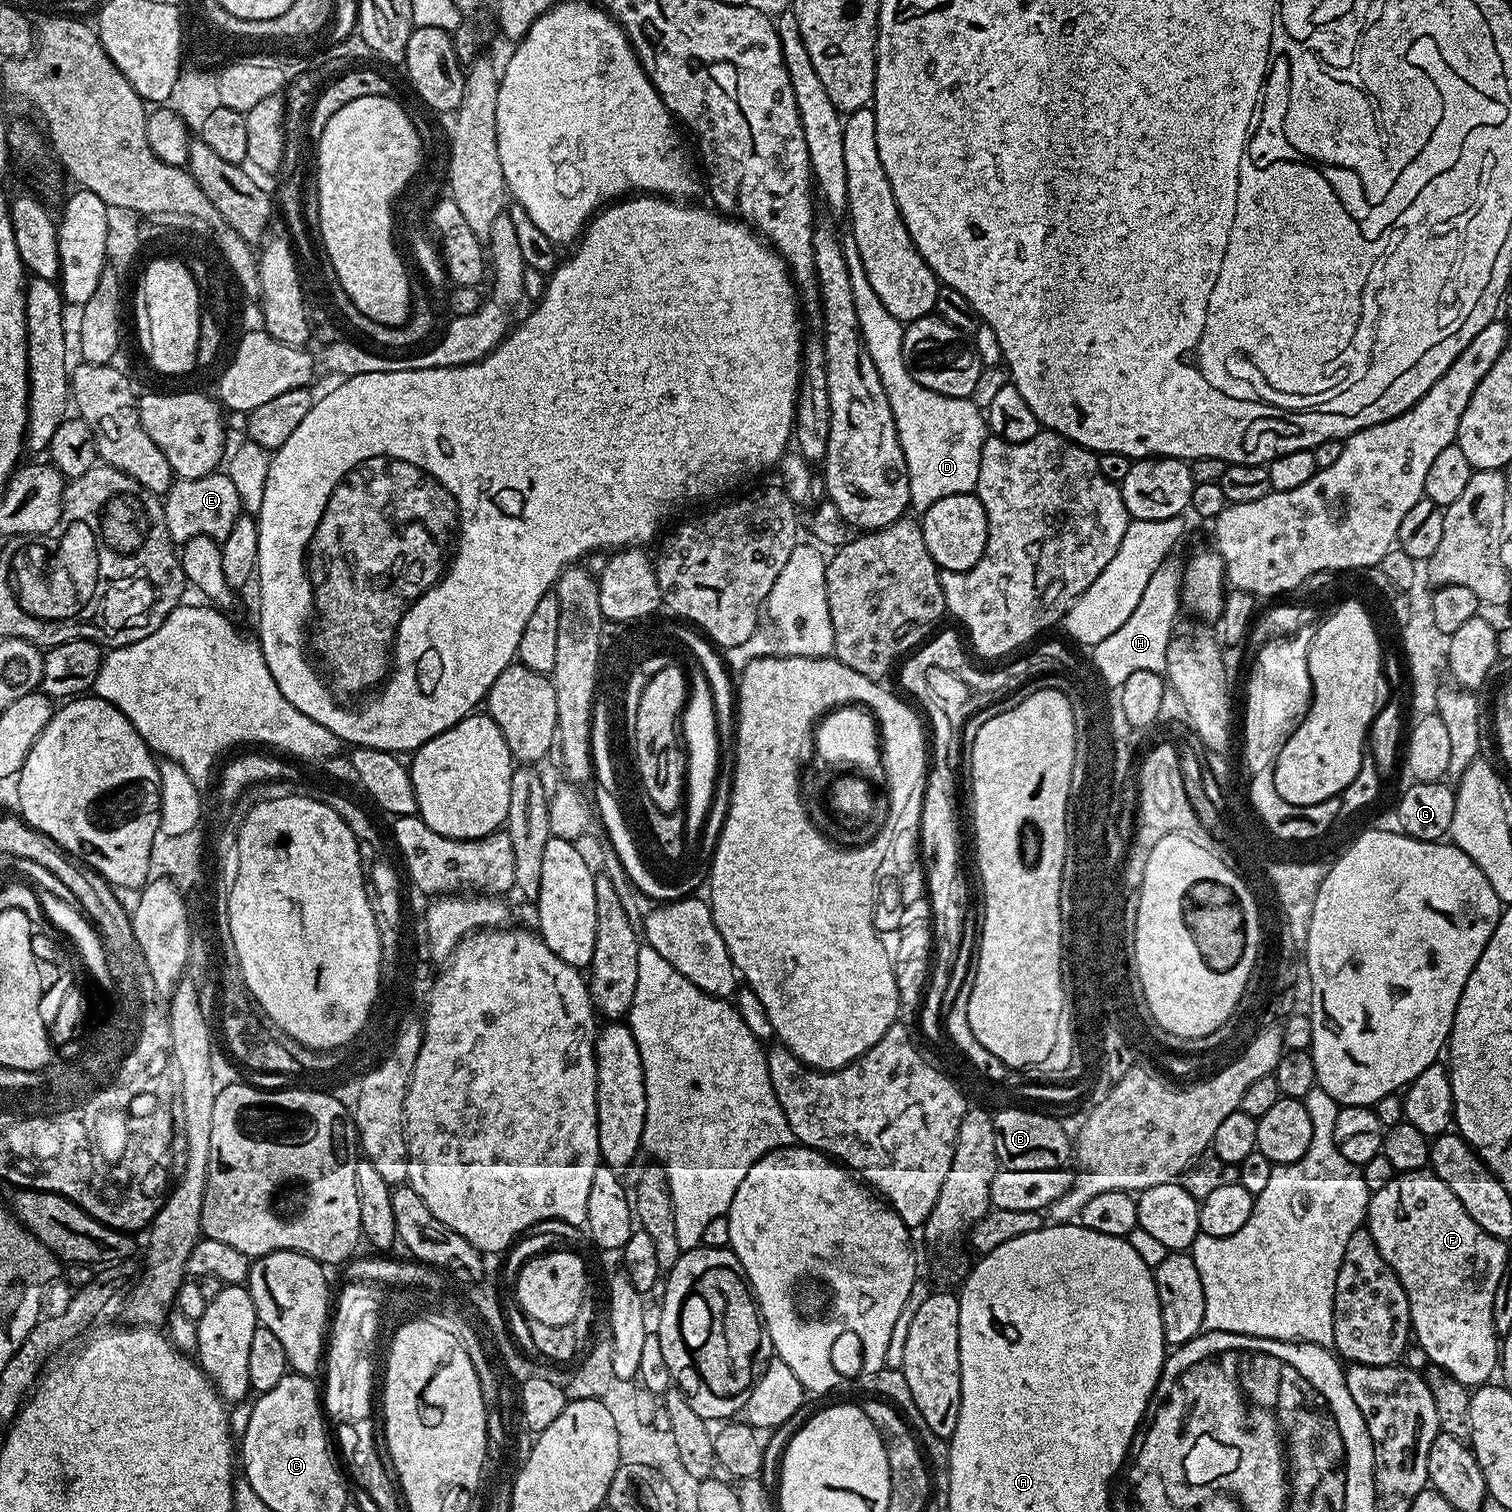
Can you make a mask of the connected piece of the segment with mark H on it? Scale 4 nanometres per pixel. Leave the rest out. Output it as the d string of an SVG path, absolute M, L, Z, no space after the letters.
M1165 558L1162 566L1154 570L1142 599L1138 601L1138 606L1134 606L1134 614L1130 614L1130 618L1122 622L1121 628L1110 634L1110 638L1102 638L1102 642L1094 645L1091 649L1092 664L1105 685L1122 685L1126 678L1130 678L1130 674L1138 674L1138 670L1164 673L1166 646L1170 644L1172 630L1178 620L1176 611L1181 611L1182 608L1183 583L1181 561L1176 561L1176 558Z

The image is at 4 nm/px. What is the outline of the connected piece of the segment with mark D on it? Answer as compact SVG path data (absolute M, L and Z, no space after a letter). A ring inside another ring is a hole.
M848 234L841 239L840 245L850 270L850 286L854 290L854 310L858 310L860 332L870 358L874 358L874 367L878 369L886 398L890 398L890 410L894 414L908 467L911 507L923 510L938 498L946 498L950 494L975 493L982 446L990 436L985 413L971 398L943 396L914 382L902 358L904 324L894 318L894 314L882 306L882 298L874 294L874 286L870 286L870 278L866 278L866 270L858 254L858 242L854 242Z

